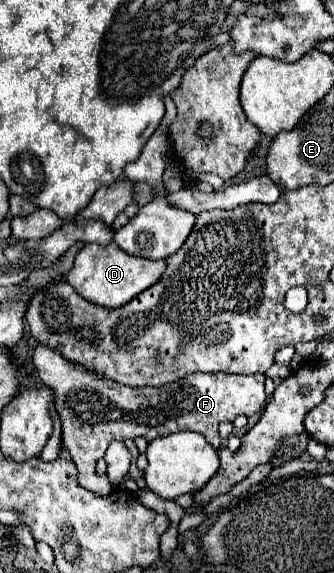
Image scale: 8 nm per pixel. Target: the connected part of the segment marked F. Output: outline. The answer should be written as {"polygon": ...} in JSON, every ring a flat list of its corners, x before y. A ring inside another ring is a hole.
{"polygon":[[38,345,34,349,32,355,32,363,38,371,40,381,52,389,54,393,54,407,62,419,64,425,64,447,70,451,72,461,78,467,80,473,80,485,98,493,98,495,108,495,112,491,110,479,106,475,98,475,96,473,96,463,104,457,108,443,114,439,136,439,136,437,144,437,148,441,156,439,156,437,164,437,176,431,198,431,206,437,208,443,212,443,216,449,220,445,220,437,218,437,218,425,222,421,234,421,238,415,254,415,258,411,262,411,266,403,267,397,264,390,265,375,228,375,228,373,192,373,186,375,184,379,164,385,164,387,142,387,142,389,132,389,126,387,118,381,106,379,82,365,74,365,70,361,66,361,58,351,46,347,46,345]]}

